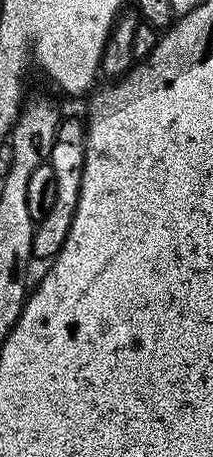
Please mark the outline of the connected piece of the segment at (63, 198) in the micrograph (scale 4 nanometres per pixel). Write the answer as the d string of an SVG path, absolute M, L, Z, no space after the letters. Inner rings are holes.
M61 118L58 133L54 137L54 149L47 161L54 169L56 196L54 197L54 205L50 205L50 213L46 213L46 217L36 223L34 245L32 246L33 260L51 261L55 259L56 254L62 249L62 245L66 241L66 233L70 233L70 225L74 221L74 213L78 209L78 193L82 189L82 169L86 161L84 146L87 136L86 123L83 118Z

